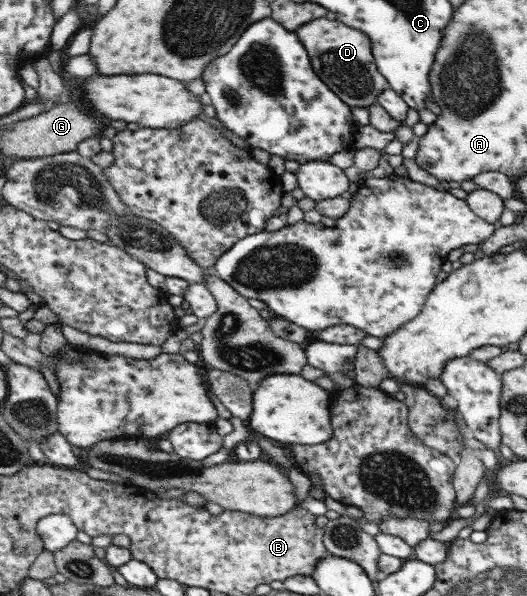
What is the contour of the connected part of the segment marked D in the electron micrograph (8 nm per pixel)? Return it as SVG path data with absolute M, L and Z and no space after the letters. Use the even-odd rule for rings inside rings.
M315 18L296 28L296 36L304 47L316 76L349 107L367 107L375 102L379 92L389 88L388 82L377 71L368 37L339 20Z

